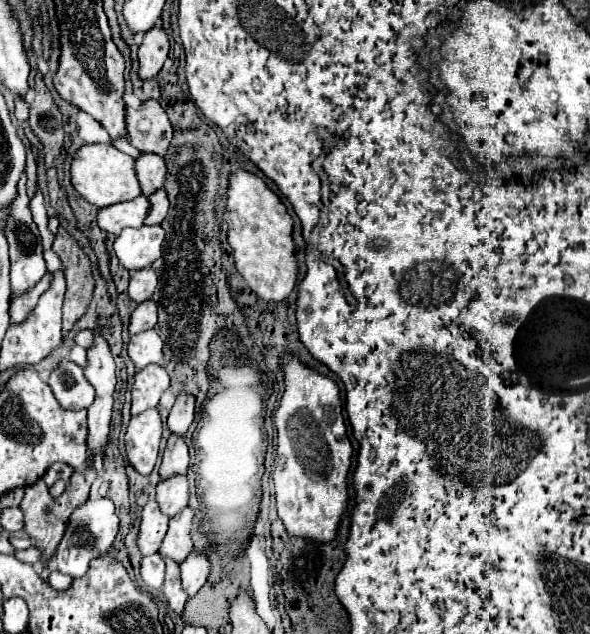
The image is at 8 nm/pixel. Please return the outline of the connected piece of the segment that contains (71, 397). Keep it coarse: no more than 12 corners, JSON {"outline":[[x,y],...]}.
{"outline":[[61,362],[47,382],[65,410],[93,404],[93,386],[75,362]]}

